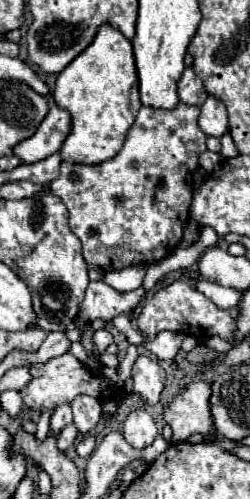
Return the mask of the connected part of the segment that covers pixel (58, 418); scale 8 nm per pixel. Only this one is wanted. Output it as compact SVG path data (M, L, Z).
M62 405L58 409L54 409L52 417L50 417L50 429L48 433L52 435L58 435L66 425L72 423L72 417L70 417L70 405Z

